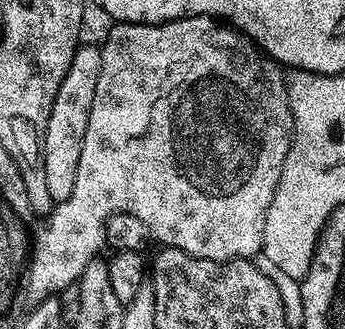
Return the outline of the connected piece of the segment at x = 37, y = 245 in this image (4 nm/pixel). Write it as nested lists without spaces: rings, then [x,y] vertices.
[[[186,16],[180,20],[170,20],[164,24],[124,24],[116,23],[107,32],[107,41],[101,44],[101,74],[97,78],[97,90],[93,94],[93,106],[89,110],[89,126],[85,126],[85,142],[81,142],[81,158],[77,162],[77,178],[69,198],[58,201],[49,215],[42,221],[39,233],[34,233],[30,245],[29,267],[25,272],[27,296],[31,302],[48,299],[62,293],[79,280],[91,260],[105,248],[107,220],[116,212],[131,214],[141,218],[152,237],[165,248],[176,248],[193,258],[206,260],[242,260],[255,258],[262,253],[265,234],[265,214],[273,202],[277,182],[281,182],[281,170],[289,154],[291,136],[295,133],[293,114],[287,97],[285,72],[270,56],[252,44],[242,32],[221,26],[218,19],[209,16]]]

